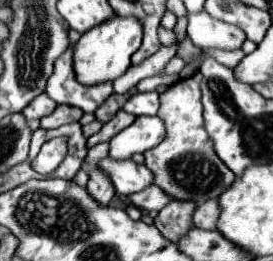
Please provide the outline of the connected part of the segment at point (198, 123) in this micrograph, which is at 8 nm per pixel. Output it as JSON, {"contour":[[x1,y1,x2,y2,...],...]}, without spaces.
{"contour":[[195,73,193,77,179,79,165,93,161,93,159,117,167,127,167,135,157,147,143,153,145,167,153,171,153,183,157,187,161,187,173,199,195,203,217,199,235,179,235,175,215,155,213,143,205,131,201,111,201,79,203,75]]}

